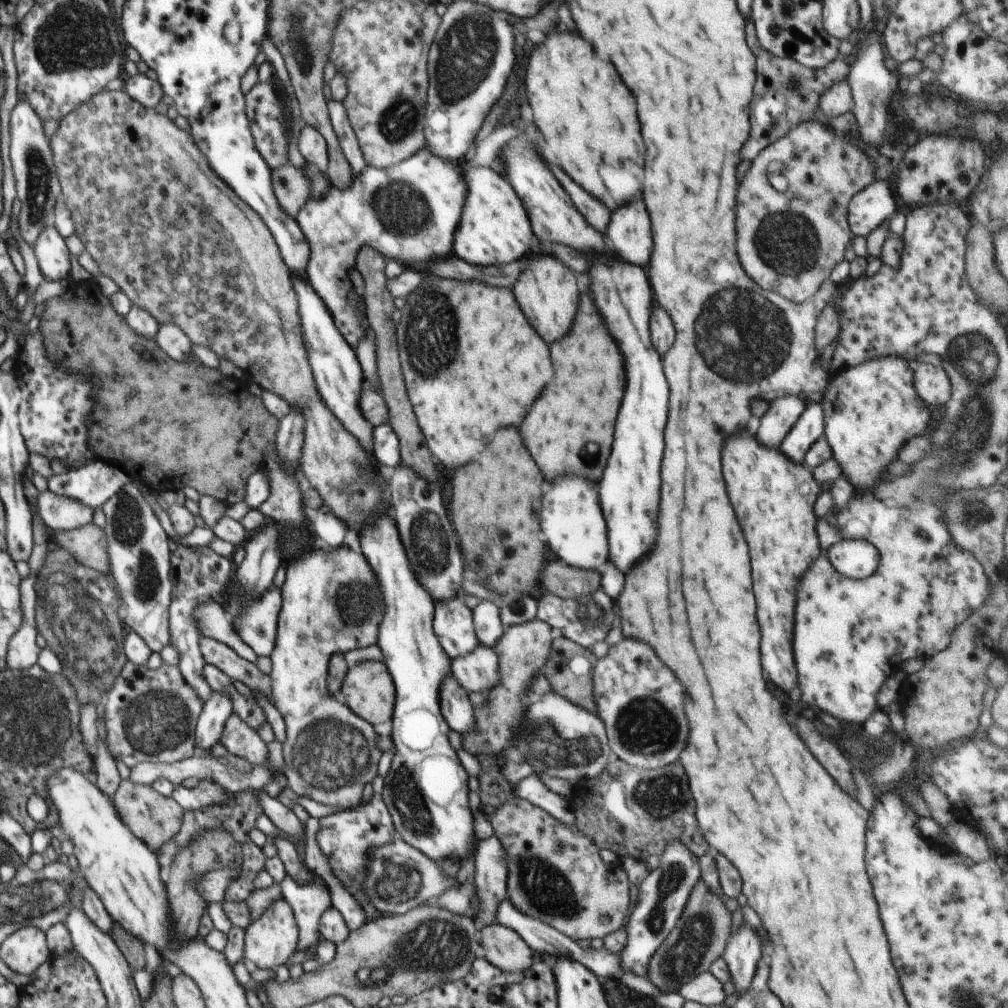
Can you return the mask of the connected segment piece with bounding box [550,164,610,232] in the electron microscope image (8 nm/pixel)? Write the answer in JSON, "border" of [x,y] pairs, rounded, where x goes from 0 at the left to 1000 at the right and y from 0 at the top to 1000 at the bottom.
{"border":[[[546,165],[546,169],[552,173],[554,181],[558,183],[558,187],[562,188],[562,192],[567,196],[567,200],[571,202],[571,206],[579,212],[579,216],[595,230],[601,230],[601,224],[605,220],[605,210],[601,208],[601,204],[597,200],[593,200],[591,196],[587,196],[579,187],[575,187],[569,179],[565,179],[562,175],[560,169],[556,169],[556,165]]]}

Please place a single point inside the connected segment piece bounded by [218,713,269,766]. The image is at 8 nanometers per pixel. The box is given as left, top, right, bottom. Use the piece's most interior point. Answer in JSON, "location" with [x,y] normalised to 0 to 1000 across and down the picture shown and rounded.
{"location":[238,734]}

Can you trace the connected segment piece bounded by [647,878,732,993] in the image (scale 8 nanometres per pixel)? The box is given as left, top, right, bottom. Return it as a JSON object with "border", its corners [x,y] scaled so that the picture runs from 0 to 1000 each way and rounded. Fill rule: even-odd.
{"border":[[[692,871],[677,909],[644,955],[643,971],[655,984],[673,985],[675,978],[683,976],[696,964],[703,964],[706,955],[718,945],[725,920],[726,906],[718,898],[717,892],[708,887],[696,871]]]}

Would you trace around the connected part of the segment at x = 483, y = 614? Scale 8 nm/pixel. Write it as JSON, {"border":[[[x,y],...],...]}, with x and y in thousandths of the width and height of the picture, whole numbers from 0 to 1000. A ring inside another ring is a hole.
{"border":[[[477,595],[468,607],[476,640],[490,643],[500,628],[493,599],[486,595]]]}

